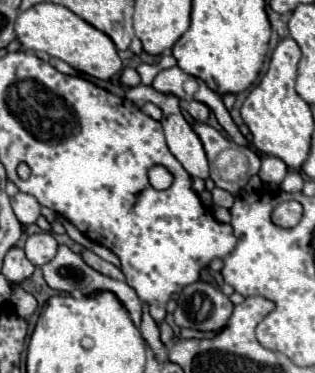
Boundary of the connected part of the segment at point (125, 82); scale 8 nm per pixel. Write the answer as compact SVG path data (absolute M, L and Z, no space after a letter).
M125 67L125 69L121 71L121 77L119 77L119 85L121 85L121 87L125 87L125 89L133 89L133 87L137 87L139 83L141 83L141 79L139 79L139 75L137 75L135 69Z

